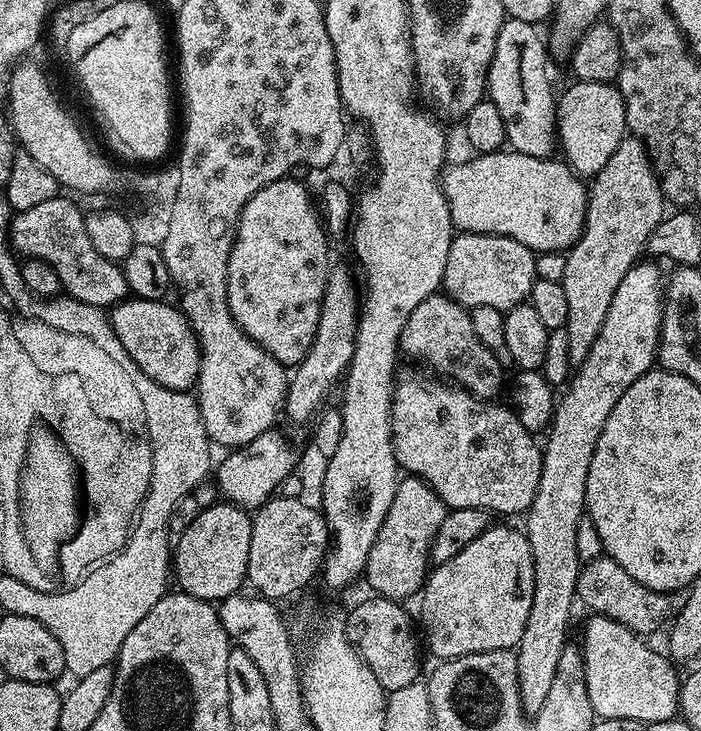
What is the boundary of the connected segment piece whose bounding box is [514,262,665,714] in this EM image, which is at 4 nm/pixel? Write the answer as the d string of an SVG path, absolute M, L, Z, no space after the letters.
M638 262L626 274L626 278L622 278L622 282L618 285L618 290L614 290L614 299L610 302L610 310L606 310L606 322L602 322L602 330L598 330L598 338L594 338L594 346L590 346L590 354L586 354L586 358L575 369L574 375L571 377L570 383L563 389L562 395L555 401L555 412L552 415L550 427L547 429L546 436L548 441L543 441L542 451L542 478L538 478L538 494L534 494L534 502L528 508L526 519L528 521L522 524L523 531L526 533L530 542L530 554L534 562L534 602L530 602L530 615L526 618L526 630L522 630L522 638L519 644L516 645L514 651L516 653L516 661L518 662L518 686L520 687L520 697L522 698L522 706L525 713L534 714L538 710L542 710L542 702L546 702L546 694L550 691L550 685L554 679L554 673L558 670L558 658L562 656L562 650L566 646L568 636L568 623L572 620L572 604L577 603L576 586L578 584L578 574L580 573L582 562L578 558L578 526L581 520L585 519L586 509L584 499L586 498L586 478L590 470L590 458L594 458L594 446L598 446L598 438L602 438L602 426L606 426L606 418L610 418L610 410L614 410L614 406L618 406L618 398L622 398L622 394L626 394L626 390L630 390L630 386L634 386L634 382L638 382L638 378L642 378L647 372L653 371L654 365L657 363L656 351L660 349L660 323L662 322L662 314L664 313L664 285L665 281L660 280L659 263L648 262L652 264L644 264Z

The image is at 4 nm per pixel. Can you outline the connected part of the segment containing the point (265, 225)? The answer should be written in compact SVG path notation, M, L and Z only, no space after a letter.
M285 178L274 182L270 186L258 190L258 194L254 194L250 198L250 202L246 202L246 206L240 215L240 220L236 223L236 241L232 244L232 249L230 250L228 277L226 278L226 298L228 299L230 314L234 318L234 322L238 322L238 326L255 344L262 346L279 364L285 366L300 364L302 358L306 358L306 354L314 342L314 334L318 330L318 318L322 310L324 291L326 290L326 282L328 281L330 271L330 263L328 264L328 243L330 243L330 237L322 223L321 217L318 215L317 205L315 208L312 205L311 194L298 181L292 179Z

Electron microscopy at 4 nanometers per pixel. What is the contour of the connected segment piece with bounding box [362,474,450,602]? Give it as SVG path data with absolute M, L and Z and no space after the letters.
M408 474L397 483L394 502L390 502L390 510L370 546L368 561L362 573L363 579L368 579L369 586L373 588L371 591L377 597L404 602L407 596L415 597L423 589L430 571L428 551L448 511L448 505L438 498L438 494L425 480Z

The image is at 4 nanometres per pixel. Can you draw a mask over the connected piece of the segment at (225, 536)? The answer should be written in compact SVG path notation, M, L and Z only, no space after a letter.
M219 502L204 508L184 528L180 541L175 541L171 567L174 569L174 580L179 591L190 594L199 600L219 602L228 596L237 595L240 587L245 587L247 574L247 558L249 557L251 526L253 517L245 509L236 504Z

